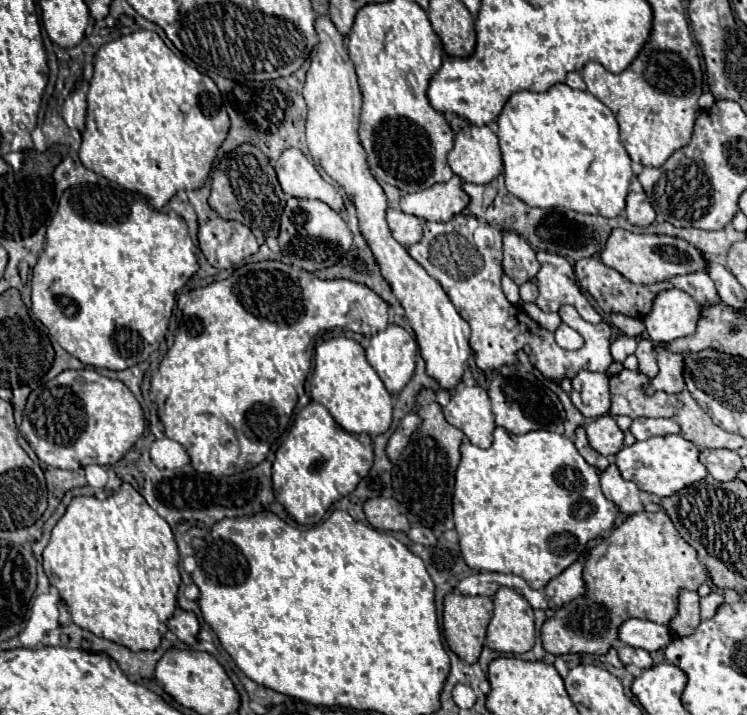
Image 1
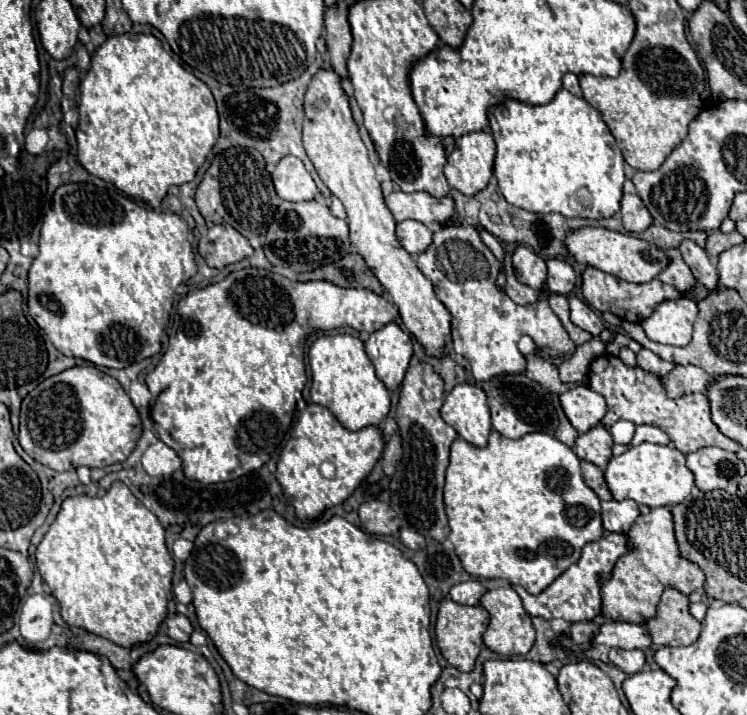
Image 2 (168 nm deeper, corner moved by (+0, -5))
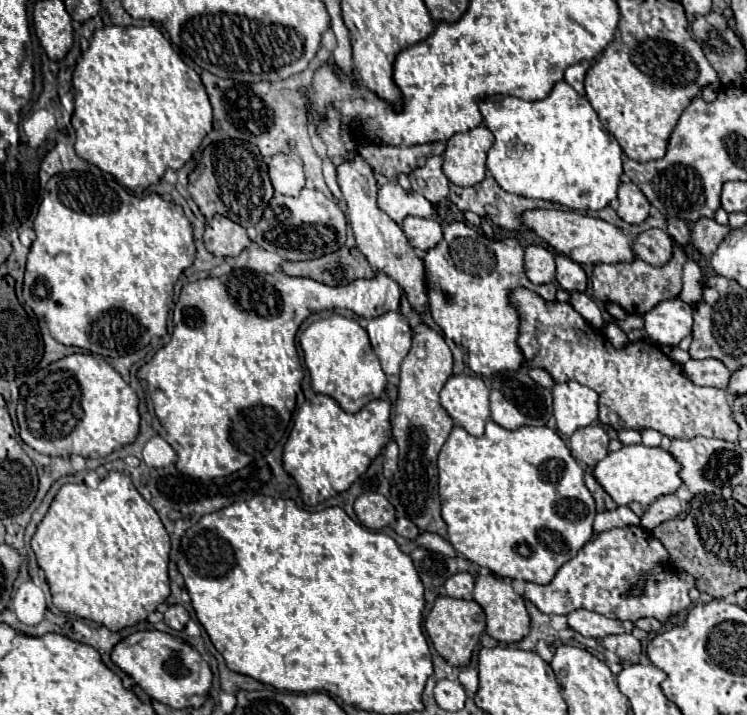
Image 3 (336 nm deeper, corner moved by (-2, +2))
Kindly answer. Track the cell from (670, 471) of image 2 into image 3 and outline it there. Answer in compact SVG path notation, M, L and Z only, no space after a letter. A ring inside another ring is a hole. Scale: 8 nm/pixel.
M622 446L618 452L610 452L604 460L594 466L594 478L612 496L618 506L628 506L630 502L652 504L662 494L672 494L682 486L678 476L680 464L662 448L648 446Z

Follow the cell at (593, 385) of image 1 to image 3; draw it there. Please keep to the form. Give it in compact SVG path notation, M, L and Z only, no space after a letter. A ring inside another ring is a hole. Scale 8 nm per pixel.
M578 382L552 386L554 418L558 432L572 436L578 428L598 422L598 394Z

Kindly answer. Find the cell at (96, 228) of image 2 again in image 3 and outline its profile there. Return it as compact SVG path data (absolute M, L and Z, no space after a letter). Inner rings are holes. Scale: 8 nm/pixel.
M74 170L54 174L48 180L34 220L34 232L36 240L26 260L22 298L46 322L56 342L116 358L144 348L154 336L167 334L174 284L194 262L192 226L182 206L166 202L158 194L136 198L112 174Z

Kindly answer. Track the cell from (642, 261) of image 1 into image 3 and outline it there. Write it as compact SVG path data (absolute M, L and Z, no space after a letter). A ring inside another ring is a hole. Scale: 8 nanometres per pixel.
M526 210L520 214L520 222L526 230L534 232L556 252L572 258L578 264L614 264L614 262L632 262L636 256L632 252L632 238L626 236L620 228L592 216L578 214L574 210Z

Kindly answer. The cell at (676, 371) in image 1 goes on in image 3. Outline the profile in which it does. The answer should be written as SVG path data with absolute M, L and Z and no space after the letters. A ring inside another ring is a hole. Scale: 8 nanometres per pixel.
M706 358L706 360L688 360L684 364L684 374L700 384L700 386L716 386L716 388L726 388L730 380L730 370L718 362L716 358Z

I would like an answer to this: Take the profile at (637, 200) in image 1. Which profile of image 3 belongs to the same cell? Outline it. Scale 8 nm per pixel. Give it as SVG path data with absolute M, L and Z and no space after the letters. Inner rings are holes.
M632 182L620 184L620 188L618 188L618 210L616 212L628 224L642 224L648 218L650 202L642 194L642 190L638 190L638 186L634 186Z

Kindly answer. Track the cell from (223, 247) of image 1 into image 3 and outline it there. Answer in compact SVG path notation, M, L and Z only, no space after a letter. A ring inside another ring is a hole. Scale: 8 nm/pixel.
M219 214L206 224L203 241L206 250L214 256L238 256L244 248L250 246L246 228Z

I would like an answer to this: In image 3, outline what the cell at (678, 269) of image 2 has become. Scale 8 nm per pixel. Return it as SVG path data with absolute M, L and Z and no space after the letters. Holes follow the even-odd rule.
M650 228L646 232L640 232L634 238L632 250L636 258L652 264L652 266L662 266L672 258L672 238L658 228Z

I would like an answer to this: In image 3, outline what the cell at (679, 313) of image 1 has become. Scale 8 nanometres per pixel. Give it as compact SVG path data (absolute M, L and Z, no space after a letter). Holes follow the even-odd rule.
M680 298L666 300L644 314L646 336L660 346L676 346L692 332L692 306Z

